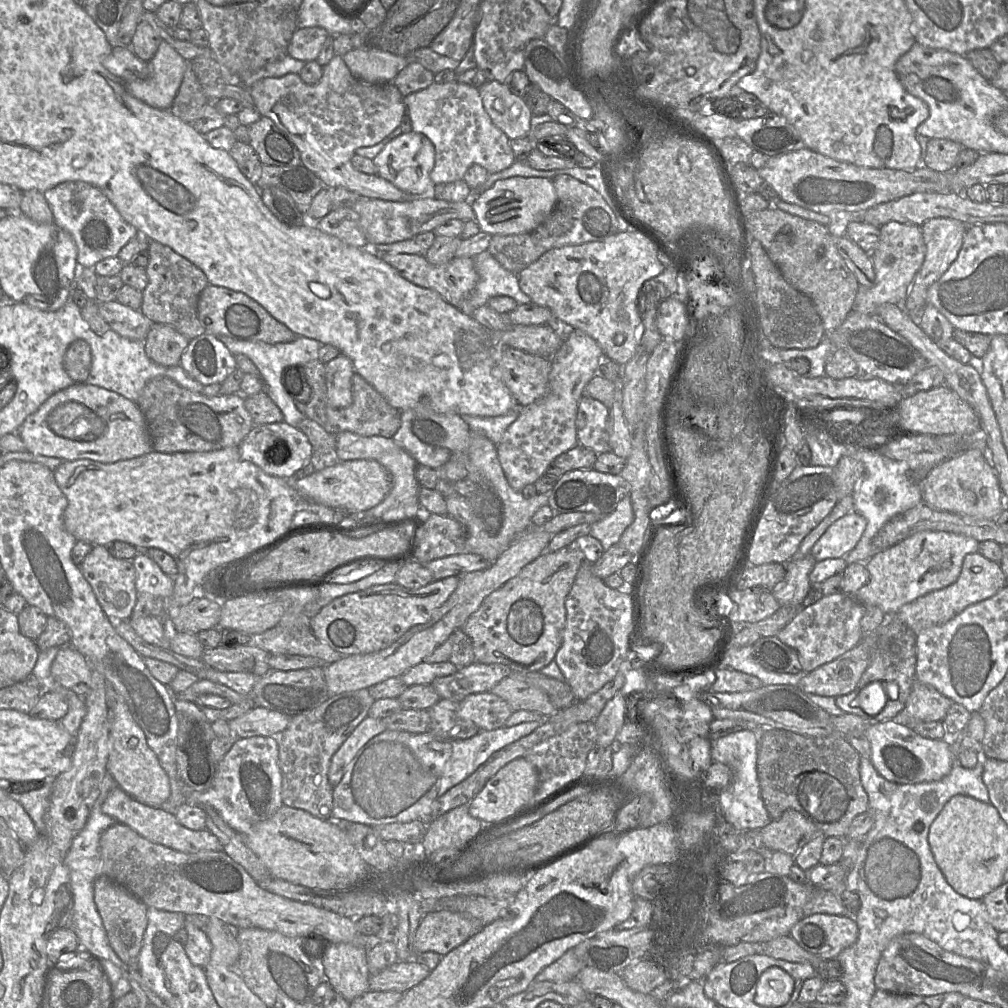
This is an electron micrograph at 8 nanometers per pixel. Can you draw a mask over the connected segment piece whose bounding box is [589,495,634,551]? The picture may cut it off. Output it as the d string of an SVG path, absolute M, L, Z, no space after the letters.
M630 495L625 496L616 509L598 522L591 524L590 534L598 539L604 551L619 543L625 530L634 521L634 511Z

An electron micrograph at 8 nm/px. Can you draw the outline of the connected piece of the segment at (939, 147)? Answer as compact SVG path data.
M931 139L927 144L923 166L937 172L949 172L956 169L956 161L962 145L948 139Z

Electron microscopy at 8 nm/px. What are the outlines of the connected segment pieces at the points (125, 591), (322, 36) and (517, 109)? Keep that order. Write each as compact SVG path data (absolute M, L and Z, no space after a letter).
M93 545L92 550L79 565L80 570L90 584L93 593L108 618L128 621L131 618L137 600L135 587L136 570L132 560L117 559L102 545Z
M321 27L297 28L288 45L288 55L309 62L316 60L325 40L330 34Z
M487 80L478 90L485 112L498 129L510 140L528 136L532 115L522 98L498 81Z

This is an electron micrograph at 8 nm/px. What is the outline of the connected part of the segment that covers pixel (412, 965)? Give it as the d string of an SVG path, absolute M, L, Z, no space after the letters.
M415 961L396 962L374 975L369 974L369 991L394 991L404 994L423 981L430 972Z

